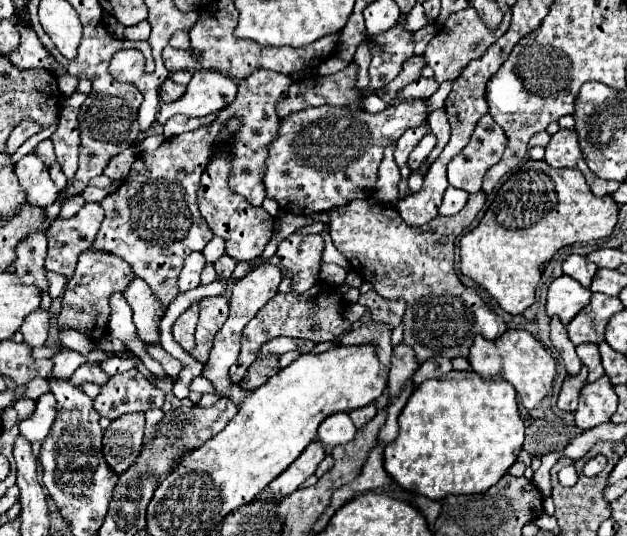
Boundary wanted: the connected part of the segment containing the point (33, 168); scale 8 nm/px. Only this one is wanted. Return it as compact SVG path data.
M34 152L16 162L16 176L24 186L31 205L44 208L56 200L58 188L48 174L48 166Z

